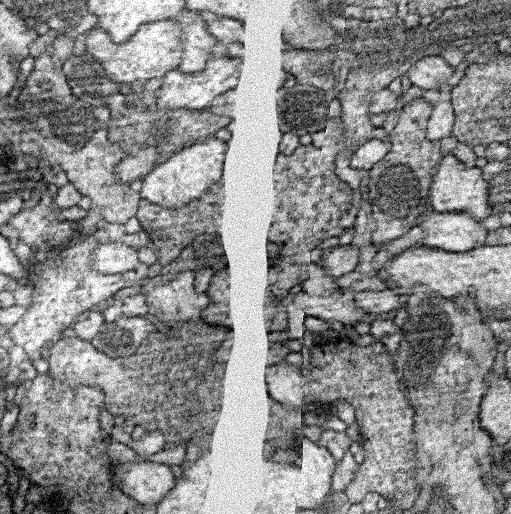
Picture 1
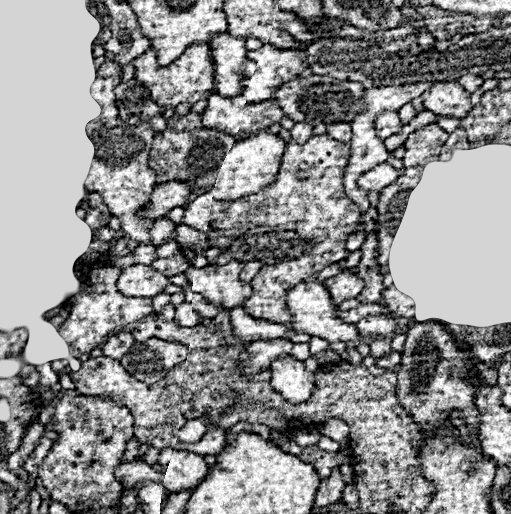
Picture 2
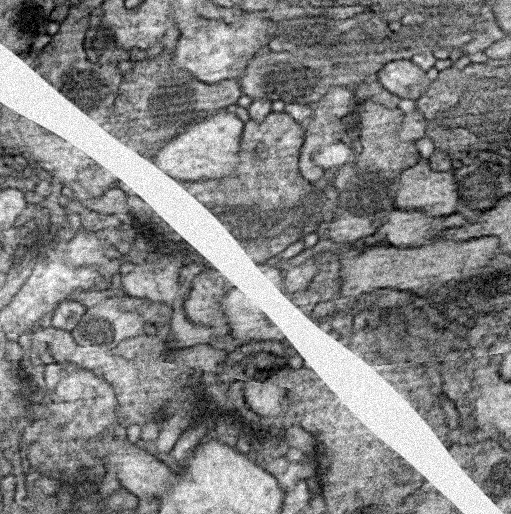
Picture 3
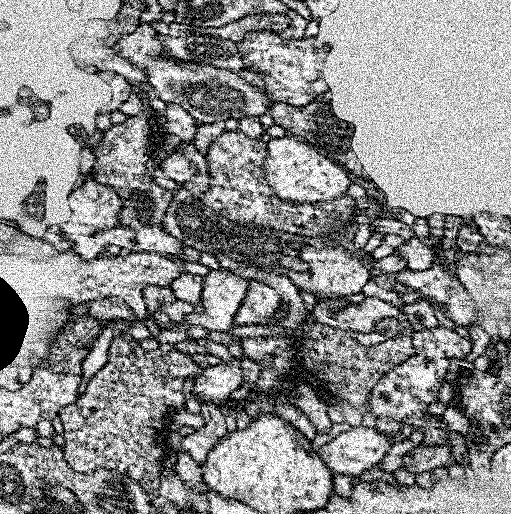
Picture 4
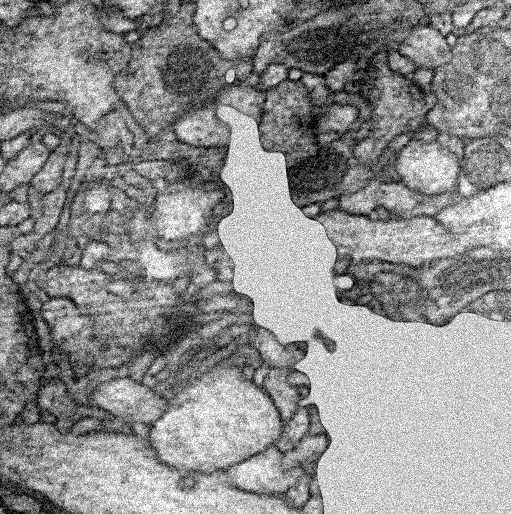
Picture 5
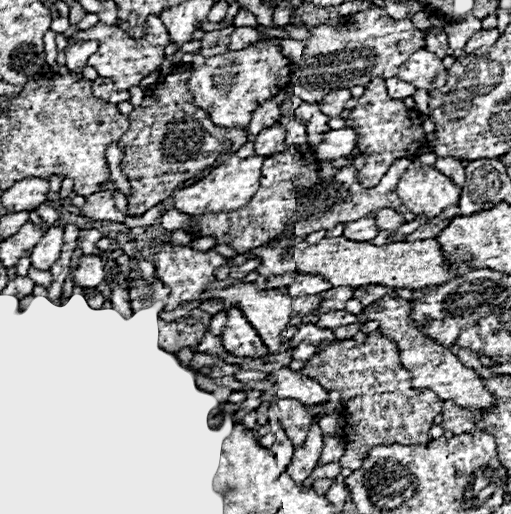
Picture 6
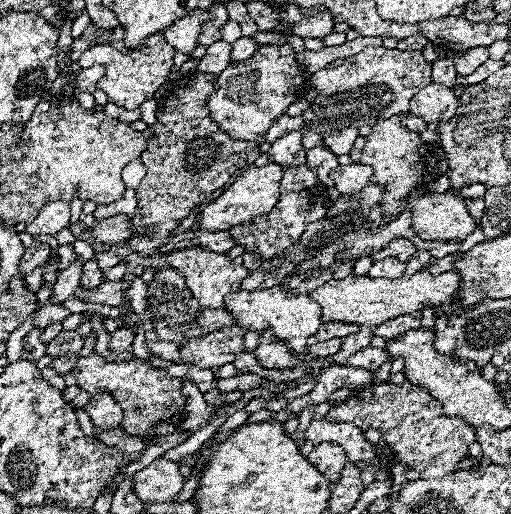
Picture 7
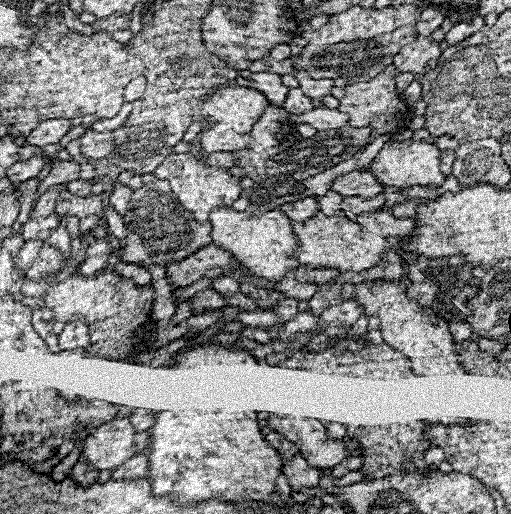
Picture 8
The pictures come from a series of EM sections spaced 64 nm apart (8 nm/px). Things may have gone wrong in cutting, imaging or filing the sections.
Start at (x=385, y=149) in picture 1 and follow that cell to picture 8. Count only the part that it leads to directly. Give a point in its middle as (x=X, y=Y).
(x=322, y=119)

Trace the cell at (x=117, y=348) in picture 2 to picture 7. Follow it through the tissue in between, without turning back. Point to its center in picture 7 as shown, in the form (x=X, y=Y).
(x=121, y=341)

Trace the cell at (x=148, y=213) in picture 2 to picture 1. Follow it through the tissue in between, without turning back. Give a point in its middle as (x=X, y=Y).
(x=139, y=162)

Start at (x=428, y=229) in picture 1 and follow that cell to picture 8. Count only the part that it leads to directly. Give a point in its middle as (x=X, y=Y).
(x=361, y=184)

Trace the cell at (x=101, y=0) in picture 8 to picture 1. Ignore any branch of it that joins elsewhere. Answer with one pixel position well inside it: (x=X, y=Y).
(x=157, y=51)

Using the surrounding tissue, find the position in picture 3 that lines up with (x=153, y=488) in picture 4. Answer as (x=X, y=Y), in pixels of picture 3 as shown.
(x=329, y=513)

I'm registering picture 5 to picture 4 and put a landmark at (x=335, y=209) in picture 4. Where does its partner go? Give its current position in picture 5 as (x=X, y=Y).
(x=186, y=153)

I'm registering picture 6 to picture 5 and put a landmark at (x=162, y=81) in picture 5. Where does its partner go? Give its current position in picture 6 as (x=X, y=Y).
(x=159, y=151)

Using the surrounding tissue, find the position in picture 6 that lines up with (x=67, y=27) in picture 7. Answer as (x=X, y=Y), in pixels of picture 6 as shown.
(x=61, y=3)

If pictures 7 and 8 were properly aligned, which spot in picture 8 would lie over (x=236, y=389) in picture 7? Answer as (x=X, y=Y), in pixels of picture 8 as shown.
(x=213, y=306)

